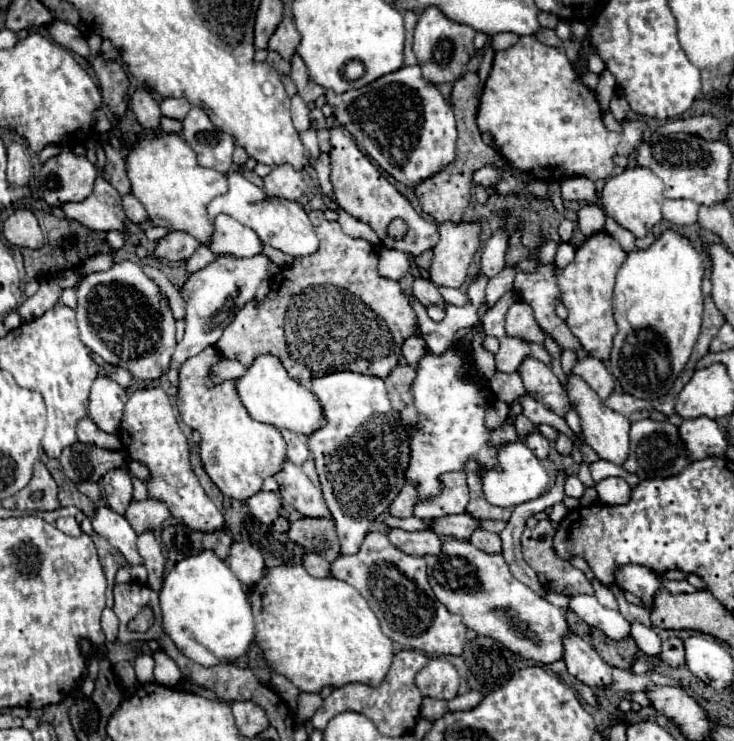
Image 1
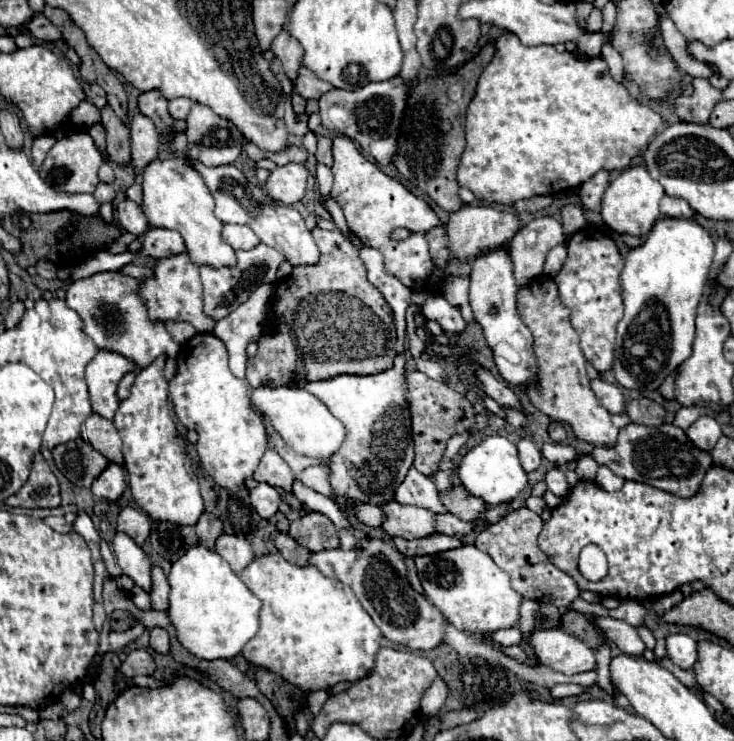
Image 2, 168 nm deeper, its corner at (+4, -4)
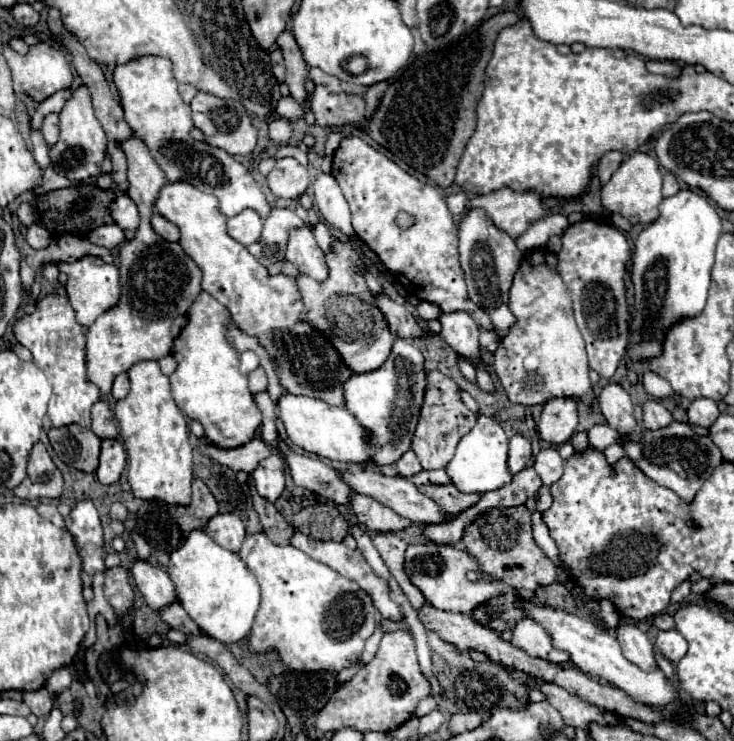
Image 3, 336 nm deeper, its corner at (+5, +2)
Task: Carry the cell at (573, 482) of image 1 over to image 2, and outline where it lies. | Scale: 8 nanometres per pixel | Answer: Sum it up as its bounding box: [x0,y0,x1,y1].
[545,467,569,499]

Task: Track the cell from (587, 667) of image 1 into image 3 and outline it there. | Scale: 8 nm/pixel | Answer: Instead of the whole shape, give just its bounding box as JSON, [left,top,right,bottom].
[512,617,568,663]

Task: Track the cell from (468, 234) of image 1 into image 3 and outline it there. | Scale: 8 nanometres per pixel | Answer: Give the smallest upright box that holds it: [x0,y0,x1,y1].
[466,187,548,239]

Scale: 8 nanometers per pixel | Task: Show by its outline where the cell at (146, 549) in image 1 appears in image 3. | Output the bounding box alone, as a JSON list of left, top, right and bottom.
[160,603,204,635]

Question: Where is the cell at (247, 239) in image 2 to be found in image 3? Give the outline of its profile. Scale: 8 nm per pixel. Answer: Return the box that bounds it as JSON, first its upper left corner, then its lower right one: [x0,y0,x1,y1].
[228,209,262,245]

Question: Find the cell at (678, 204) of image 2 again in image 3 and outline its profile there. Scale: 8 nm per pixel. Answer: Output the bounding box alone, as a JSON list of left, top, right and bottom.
[662,173,680,197]

